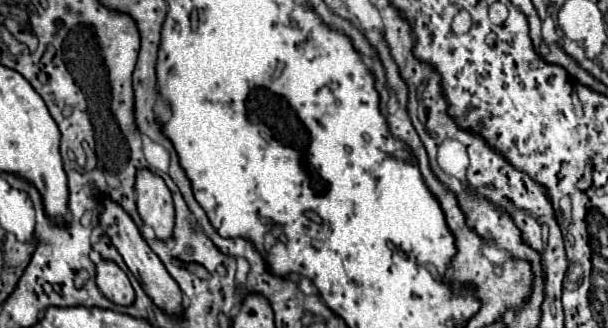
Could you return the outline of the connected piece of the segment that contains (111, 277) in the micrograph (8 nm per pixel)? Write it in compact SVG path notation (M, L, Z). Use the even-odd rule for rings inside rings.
M111 260L97 262L97 286L111 302L121 306L129 306L135 298L127 274Z

